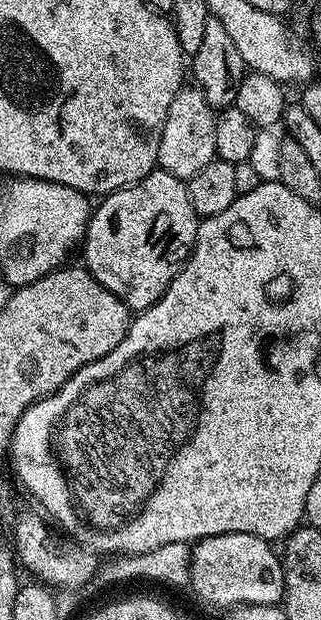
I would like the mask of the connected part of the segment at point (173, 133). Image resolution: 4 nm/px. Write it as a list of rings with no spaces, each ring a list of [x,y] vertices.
[[[196,84],[182,85],[179,92],[175,92],[175,100],[171,100],[171,108],[167,108],[167,120],[163,120],[163,132],[159,136],[159,156],[157,157],[158,167],[166,170],[171,176],[188,180],[195,176],[207,164],[211,164],[217,157],[215,152],[215,120],[217,114],[211,104],[207,104],[207,96],[203,96],[201,89]]]

